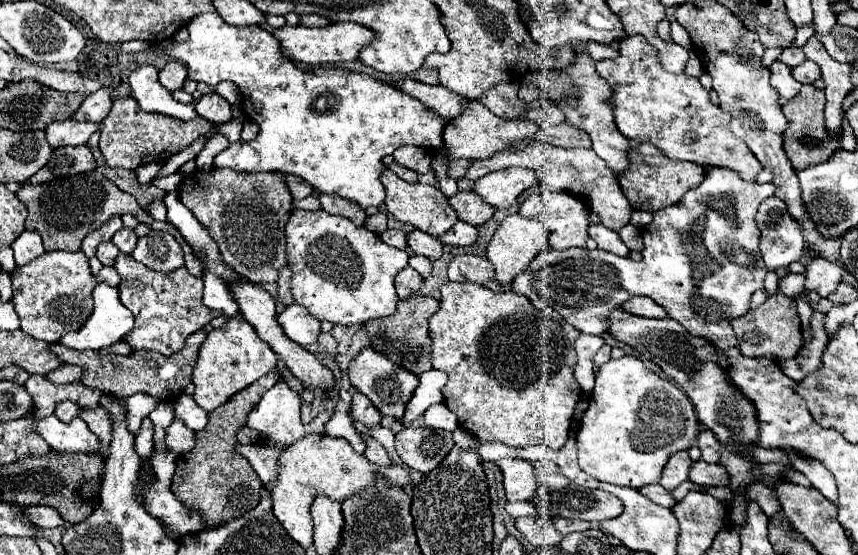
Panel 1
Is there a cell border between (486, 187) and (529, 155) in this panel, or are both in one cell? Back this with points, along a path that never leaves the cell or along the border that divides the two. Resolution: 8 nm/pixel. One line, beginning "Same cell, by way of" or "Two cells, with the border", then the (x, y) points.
Two cells, with the border (474, 183), (476, 180), (490, 174), (490, 172), (497, 172), (504, 168), (522, 167), (531, 168), (537, 172), (537, 184)

